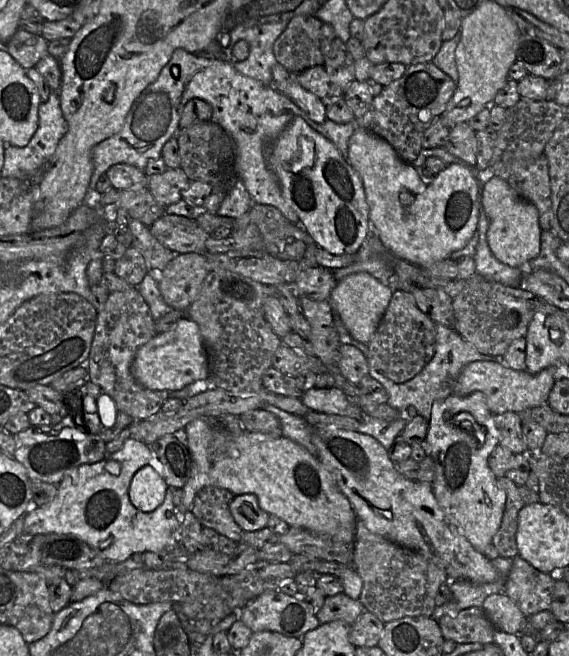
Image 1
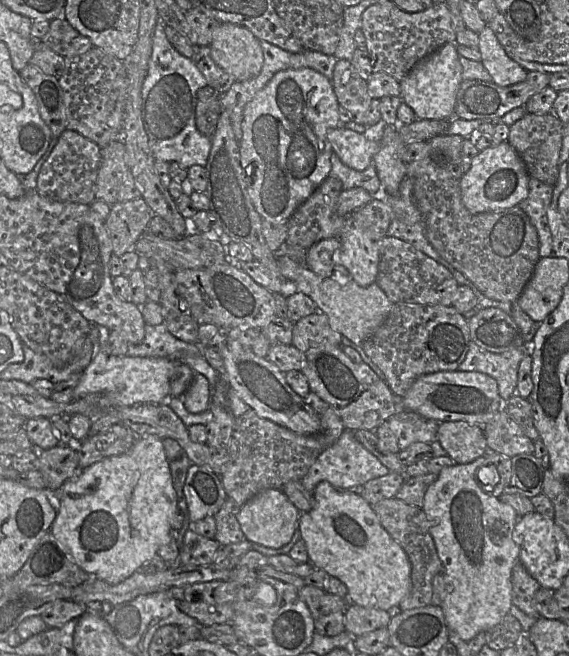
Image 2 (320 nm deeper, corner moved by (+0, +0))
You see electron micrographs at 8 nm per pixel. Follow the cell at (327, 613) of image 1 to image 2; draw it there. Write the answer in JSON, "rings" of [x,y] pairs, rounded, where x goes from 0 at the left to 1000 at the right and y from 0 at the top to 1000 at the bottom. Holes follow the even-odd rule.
{"rings":[[[615,919],[605,933],[606,963],[631,971],[666,957],[680,957],[687,939],[678,930],[634,925]]]}

